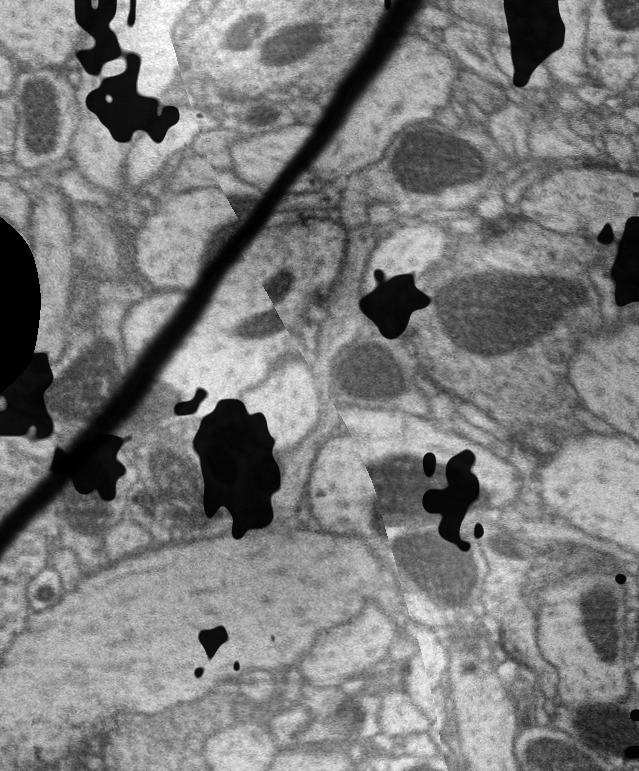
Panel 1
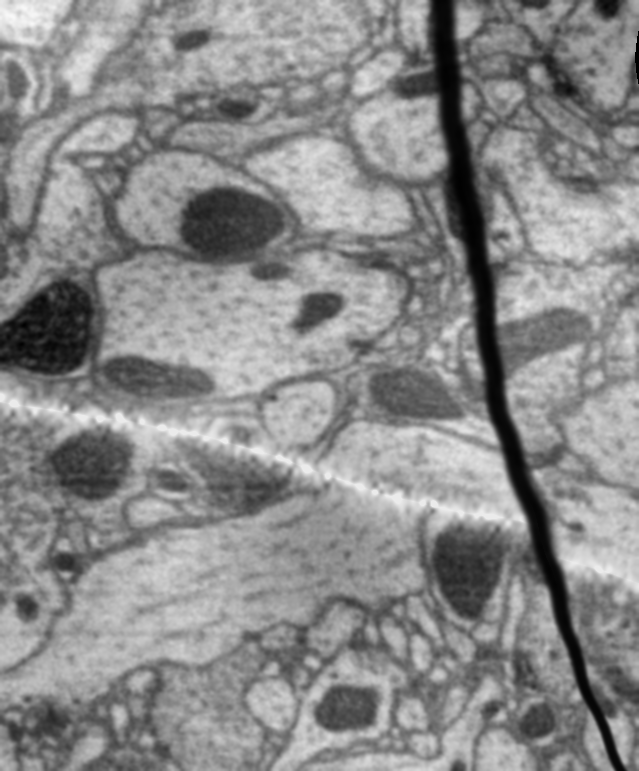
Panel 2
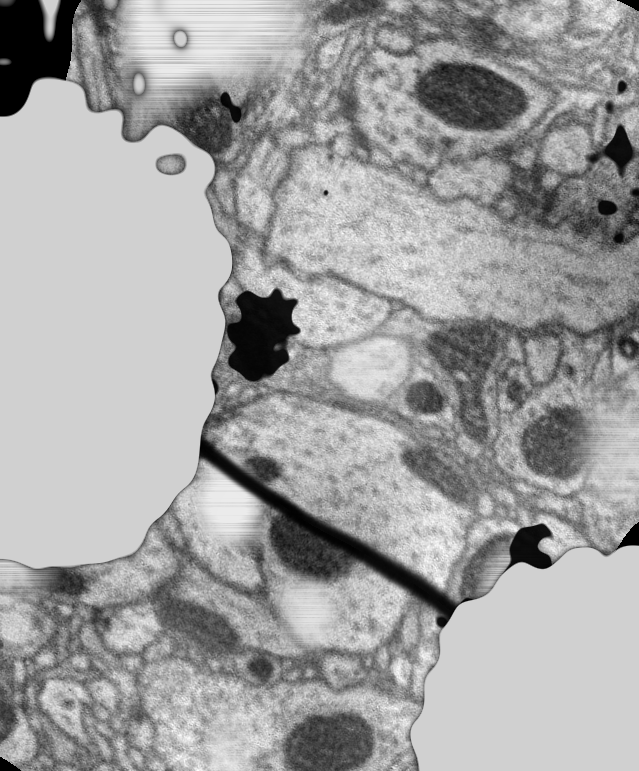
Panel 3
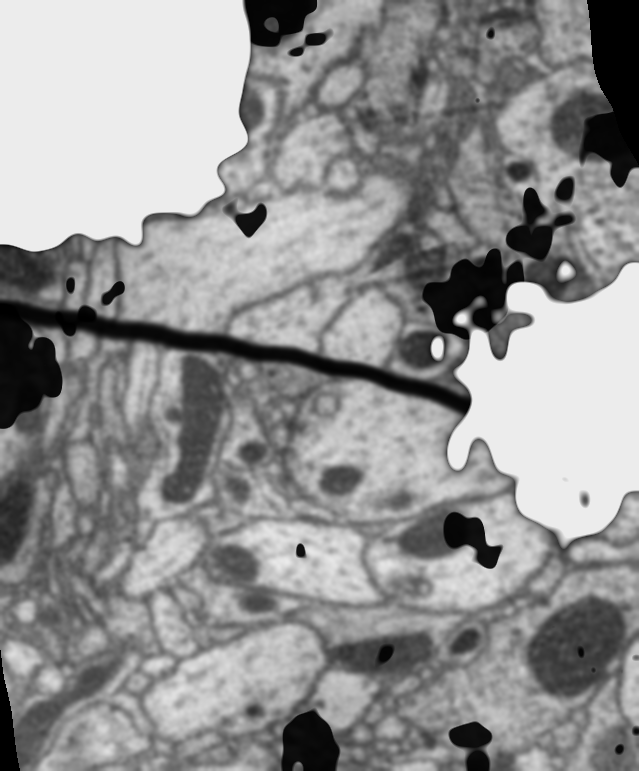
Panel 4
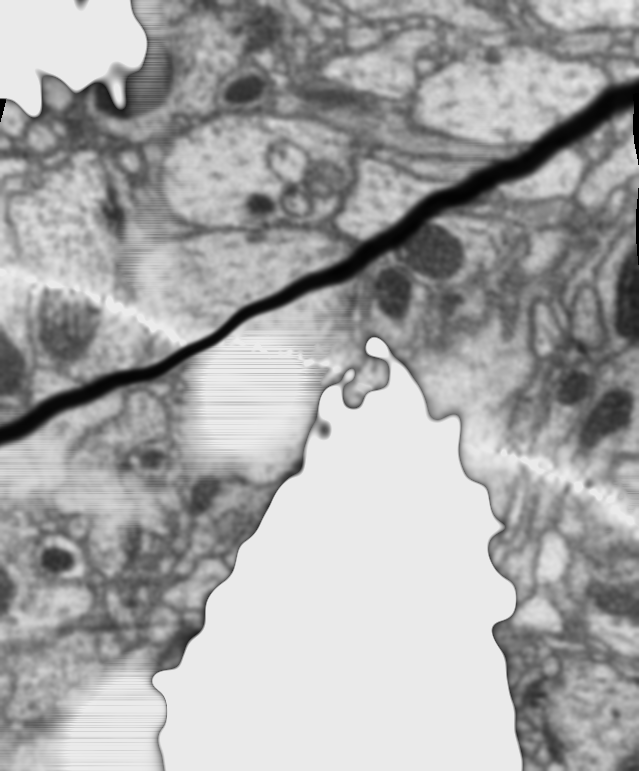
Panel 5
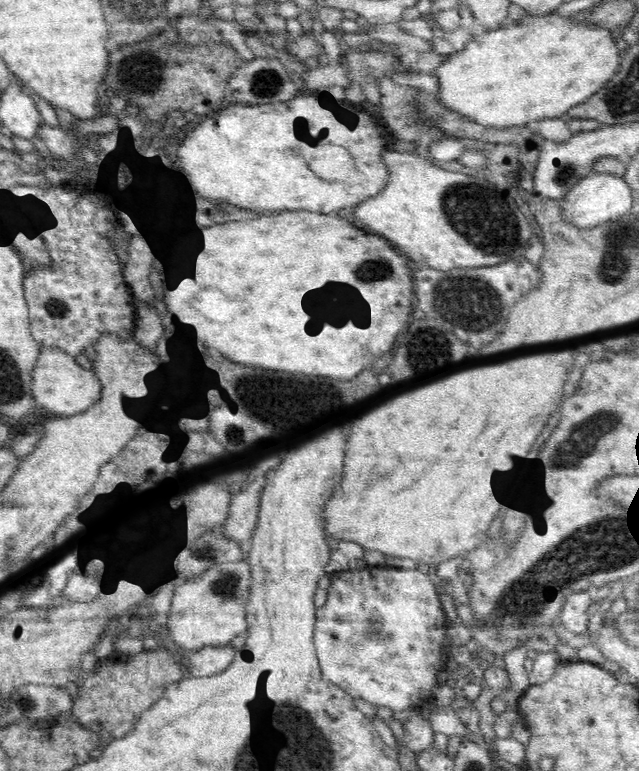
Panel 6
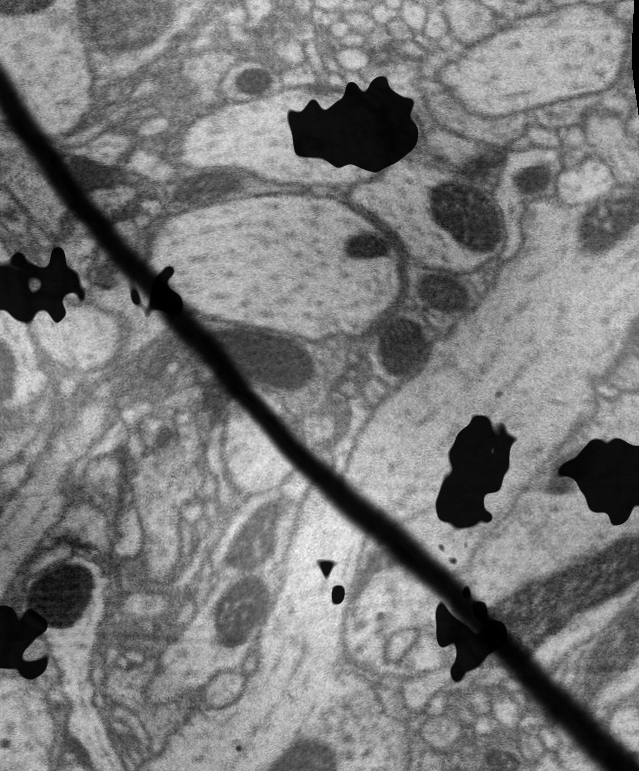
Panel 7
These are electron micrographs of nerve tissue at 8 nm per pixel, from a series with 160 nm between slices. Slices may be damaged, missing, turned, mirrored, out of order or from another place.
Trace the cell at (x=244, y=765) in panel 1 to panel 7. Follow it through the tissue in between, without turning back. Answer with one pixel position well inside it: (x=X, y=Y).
(x=224, y=690)

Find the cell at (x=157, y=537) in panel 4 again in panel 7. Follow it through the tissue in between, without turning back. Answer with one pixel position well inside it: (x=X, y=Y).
(x=589, y=181)

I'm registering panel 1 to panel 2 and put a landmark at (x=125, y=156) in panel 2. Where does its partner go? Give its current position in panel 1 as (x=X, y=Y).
(x=158, y=187)

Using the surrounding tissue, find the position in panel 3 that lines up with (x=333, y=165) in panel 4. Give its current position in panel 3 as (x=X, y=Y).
(x=502, y=223)

